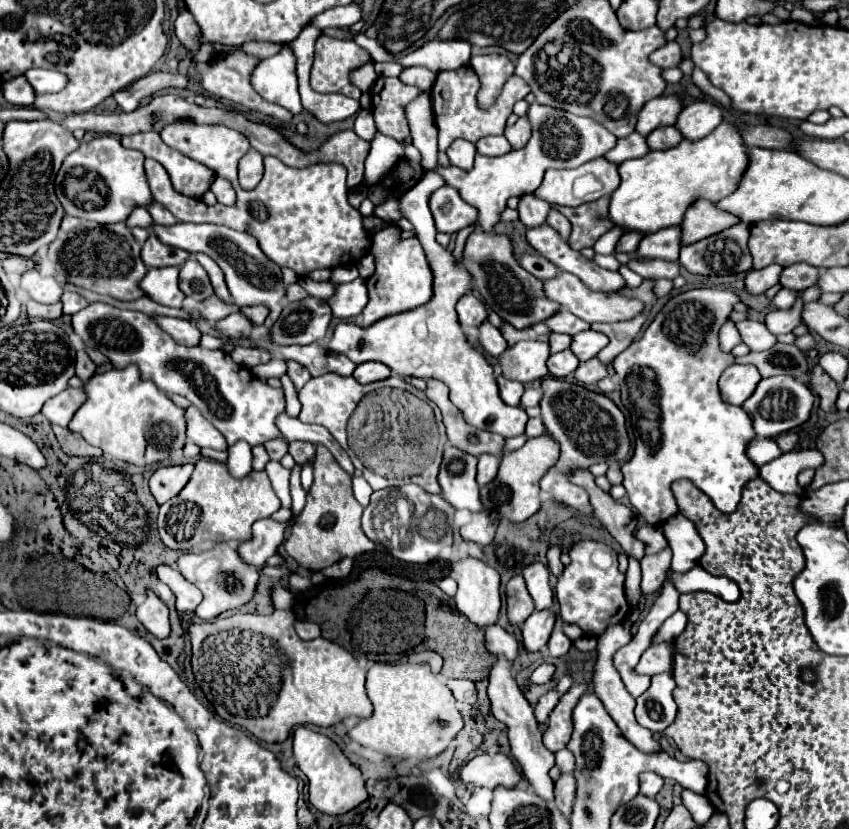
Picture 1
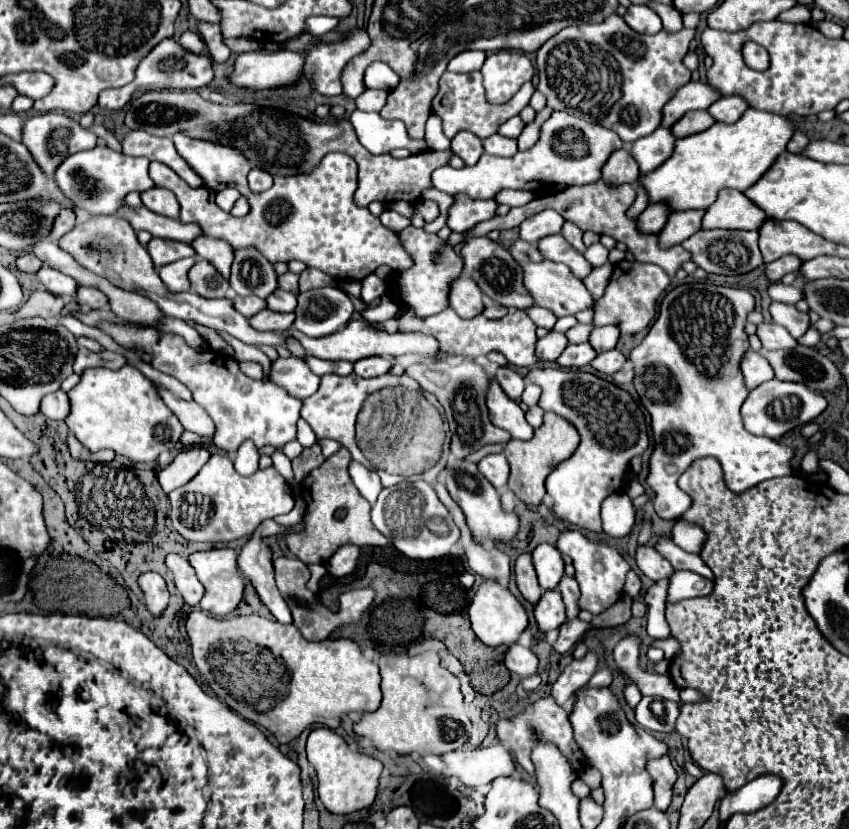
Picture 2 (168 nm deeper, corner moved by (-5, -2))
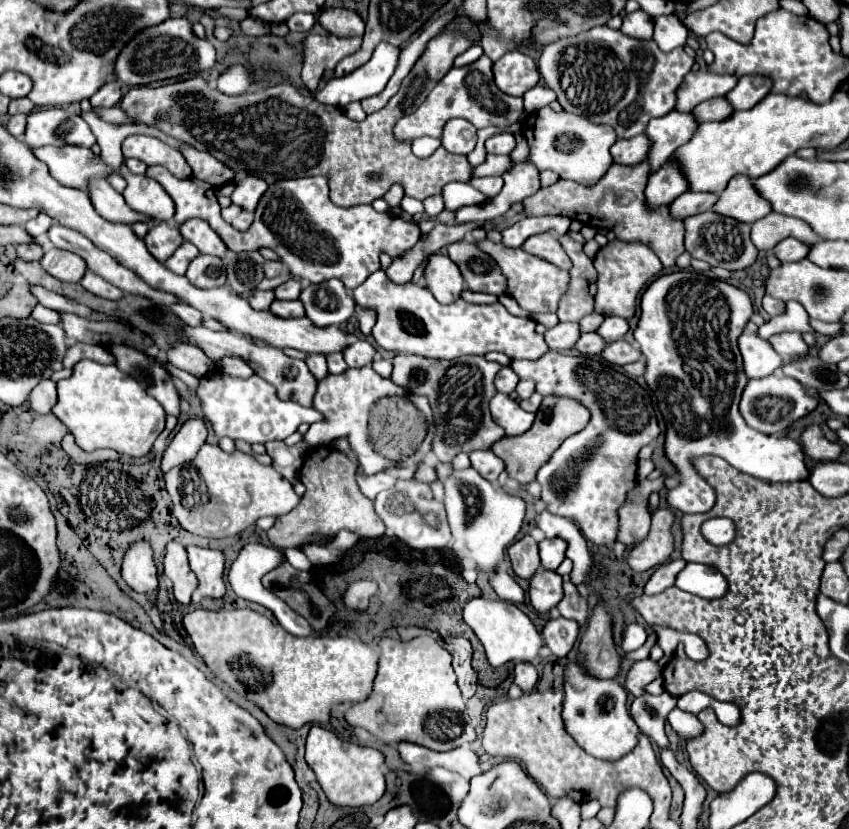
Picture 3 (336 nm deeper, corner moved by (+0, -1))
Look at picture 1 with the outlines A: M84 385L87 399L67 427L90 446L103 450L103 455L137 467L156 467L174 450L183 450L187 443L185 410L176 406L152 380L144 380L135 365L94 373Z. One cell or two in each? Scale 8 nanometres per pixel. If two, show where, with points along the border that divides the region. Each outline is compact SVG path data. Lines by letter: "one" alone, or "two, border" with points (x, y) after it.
A: one

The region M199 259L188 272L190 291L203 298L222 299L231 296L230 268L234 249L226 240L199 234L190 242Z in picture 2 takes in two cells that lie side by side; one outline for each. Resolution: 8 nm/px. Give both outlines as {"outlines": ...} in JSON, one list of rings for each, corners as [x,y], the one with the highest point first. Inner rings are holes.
{"outlines":[[[[199,234],[190,242],[200,259],[211,262],[223,278],[230,278],[230,268],[234,259],[234,249],[226,240],[212,238],[206,234]]],[[[197,259],[188,272],[190,291],[203,298],[222,299],[231,296],[230,282],[205,259]]]]}

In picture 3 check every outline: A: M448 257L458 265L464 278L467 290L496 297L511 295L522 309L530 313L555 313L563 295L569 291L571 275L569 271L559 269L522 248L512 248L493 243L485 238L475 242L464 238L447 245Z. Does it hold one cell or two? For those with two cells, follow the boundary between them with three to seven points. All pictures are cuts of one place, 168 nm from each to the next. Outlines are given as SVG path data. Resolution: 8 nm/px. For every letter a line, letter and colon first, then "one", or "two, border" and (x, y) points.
A: two, border (477, 242), (495, 260), (501, 270), (507, 283), (507, 293)

